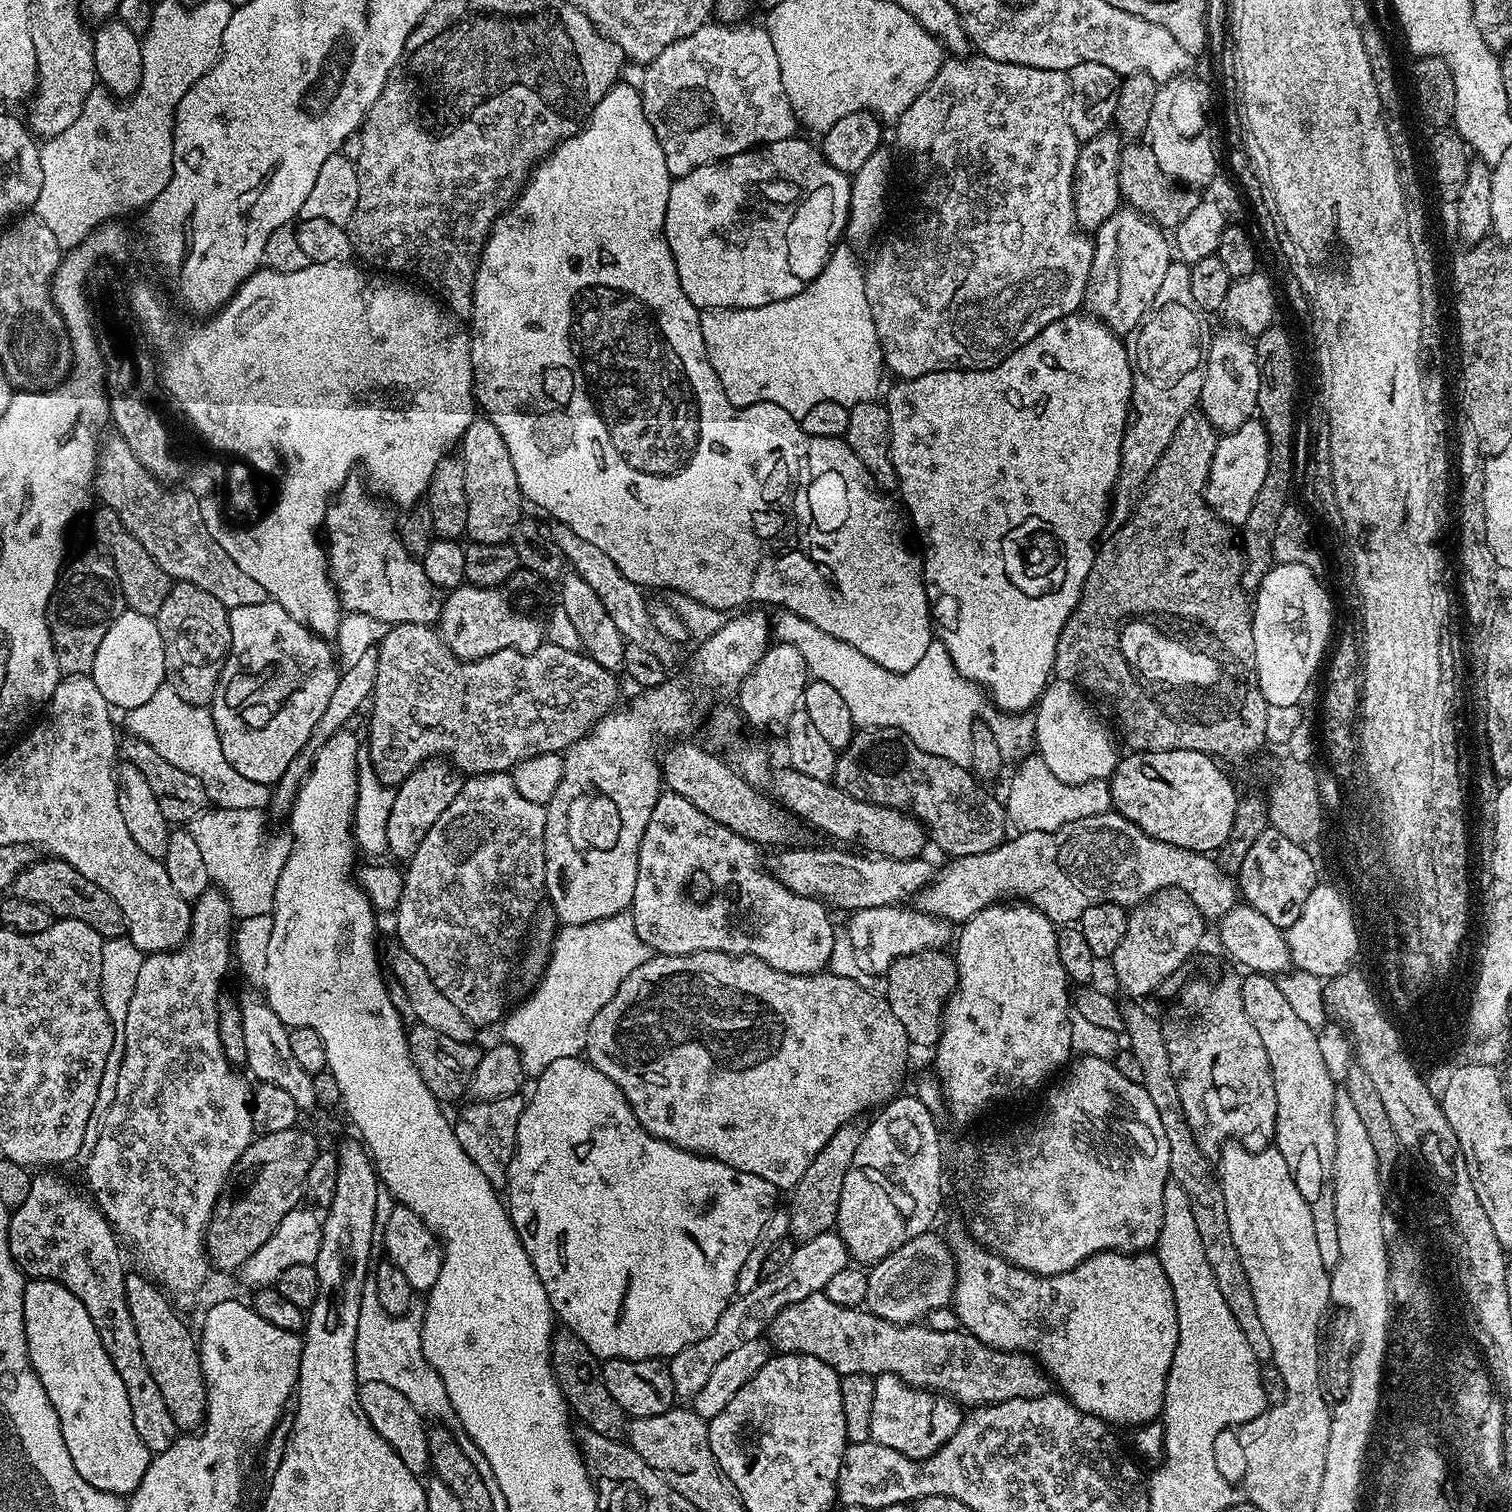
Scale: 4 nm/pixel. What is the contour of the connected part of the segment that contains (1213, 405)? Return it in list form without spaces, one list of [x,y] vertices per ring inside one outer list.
[[[1225,328],[1206,348],[1203,388],[1200,391],[1200,410],[1221,433],[1234,432],[1257,413],[1258,387],[1261,385],[1257,366],[1256,347],[1240,329]]]

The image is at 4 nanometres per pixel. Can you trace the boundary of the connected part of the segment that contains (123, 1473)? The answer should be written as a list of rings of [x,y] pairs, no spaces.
[[[26,1332],[26,1342],[28,1343],[28,1357],[32,1363],[34,1374],[38,1378],[38,1382],[42,1382],[42,1390],[46,1390],[46,1398],[50,1398],[50,1406],[54,1406],[54,1410],[58,1414],[58,1422],[62,1430],[62,1438],[66,1442],[66,1450],[70,1454],[70,1458],[74,1462],[74,1470],[78,1470],[78,1474],[82,1474],[82,1478],[86,1482],[90,1482],[90,1486],[94,1486],[94,1490],[102,1490],[109,1492],[121,1498],[127,1498],[138,1490],[138,1486],[145,1483],[147,1474],[154,1464],[154,1454],[142,1442],[142,1438],[138,1438],[138,1430],[134,1430],[134,1414],[130,1414],[130,1398],[126,1398],[126,1386],[122,1386],[122,1378],[118,1378],[118,1370],[114,1370],[114,1362],[110,1362],[110,1354],[106,1354],[106,1346],[102,1346],[102,1338],[99,1340],[64,1340],[64,1332]]]

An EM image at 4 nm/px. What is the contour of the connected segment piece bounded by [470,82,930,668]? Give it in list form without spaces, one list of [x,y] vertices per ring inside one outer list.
[[[618,82],[605,94],[602,102],[598,102],[598,106],[592,111],[587,124],[575,136],[560,143],[549,156],[545,156],[532,169],[532,175],[528,183],[524,185],[510,210],[505,211],[496,219],[492,231],[488,234],[488,241],[484,243],[484,251],[480,254],[480,267],[476,269],[472,311],[470,313],[470,319],[472,319],[472,324],[470,323],[472,387],[477,405],[482,409],[487,420],[497,427],[498,433],[504,439],[506,449],[510,452],[510,459],[514,464],[514,471],[517,474],[518,486],[523,499],[528,504],[529,502],[537,504],[542,511],[549,512],[560,523],[560,526],[574,530],[574,534],[578,534],[578,538],[586,538],[586,542],[598,546],[598,550],[602,550],[602,554],[607,554],[613,560],[614,566],[618,566],[618,570],[622,570],[622,574],[626,574],[626,578],[630,578],[630,582],[634,582],[642,590],[652,588],[650,607],[653,621],[658,626],[665,626],[664,624],[670,623],[678,629],[683,627],[685,616],[684,613],[680,612],[680,600],[688,600],[692,604],[702,604],[710,609],[718,609],[721,614],[728,614],[749,606],[777,604],[775,606],[777,609],[798,614],[802,618],[806,618],[806,622],[814,622],[814,626],[818,626],[818,630],[822,630],[826,634],[854,646],[854,650],[866,654],[867,658],[878,662],[878,666],[883,668],[918,666],[925,663],[926,657],[924,655],[928,652],[928,636],[930,640],[930,601],[928,599],[928,585],[924,582],[924,562],[918,555],[917,549],[915,552],[908,545],[908,536],[904,533],[903,522],[892,520],[891,510],[880,501],[879,494],[881,495],[881,493],[867,469],[859,460],[858,455],[854,454],[854,450],[843,439],[812,437],[810,434],[804,433],[801,428],[801,421],[792,417],[786,410],[768,410],[762,404],[752,404],[749,408],[735,408],[726,398],[720,379],[717,378],[716,372],[708,361],[708,351],[704,345],[702,330],[700,329],[701,309],[696,308],[694,302],[690,302],[690,298],[686,298],[686,294],[682,290],[682,282],[678,282],[678,270],[674,262],[674,254],[664,237],[666,202],[670,198],[672,182],[673,177],[669,176],[666,170],[666,154],[662,154],[662,146],[646,118],[639,91],[635,87],[631,88],[630,85],[624,84],[624,82]]]

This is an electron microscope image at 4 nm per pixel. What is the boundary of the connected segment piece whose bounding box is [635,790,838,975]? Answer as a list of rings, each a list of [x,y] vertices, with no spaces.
[[[665,791],[650,815],[638,854],[635,888],[638,938],[661,956],[683,955],[680,940],[744,940],[744,900],[748,900],[748,948],[752,948],[752,956],[786,974],[814,975],[825,971],[838,935],[837,929],[832,929],[825,902],[792,893],[769,869],[768,872],[764,869],[760,852],[753,841],[708,818],[678,793]]]

